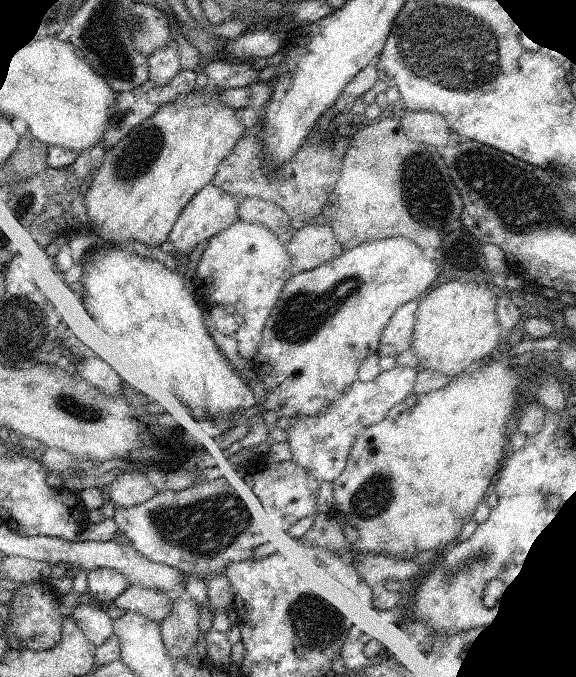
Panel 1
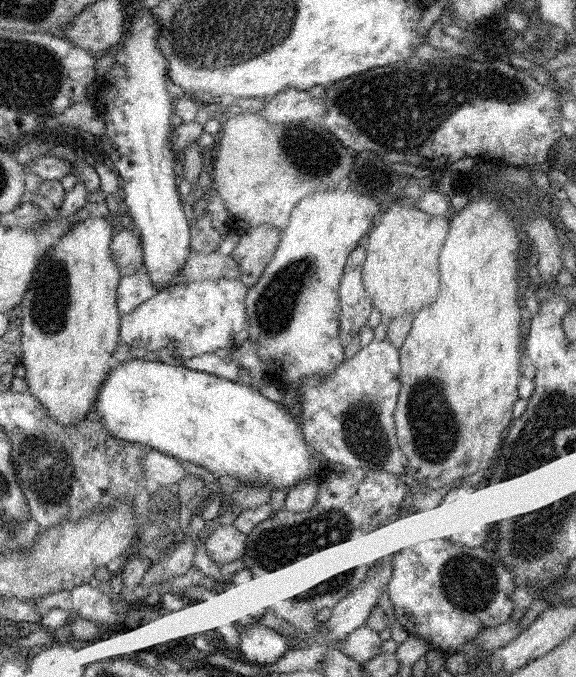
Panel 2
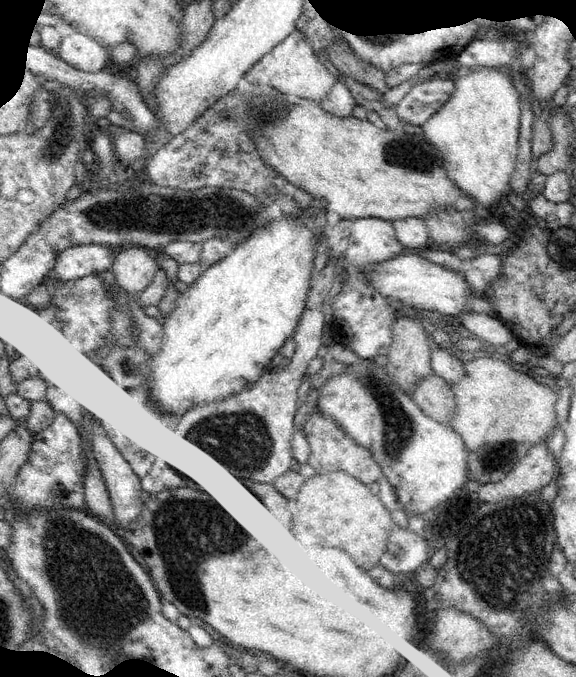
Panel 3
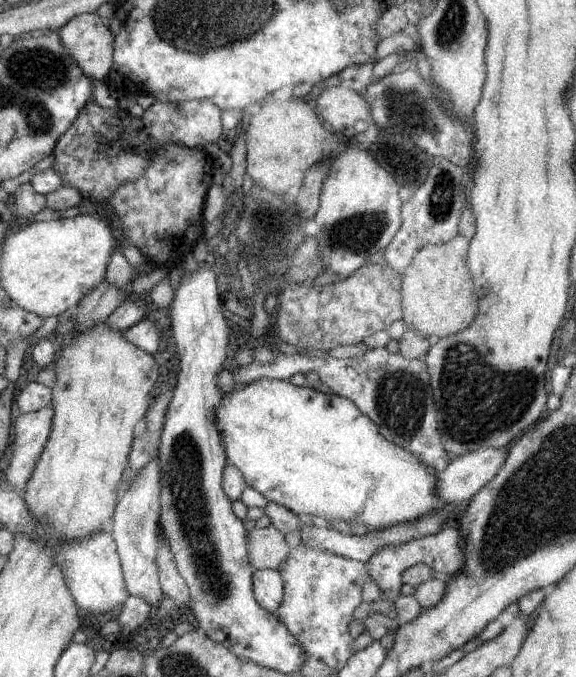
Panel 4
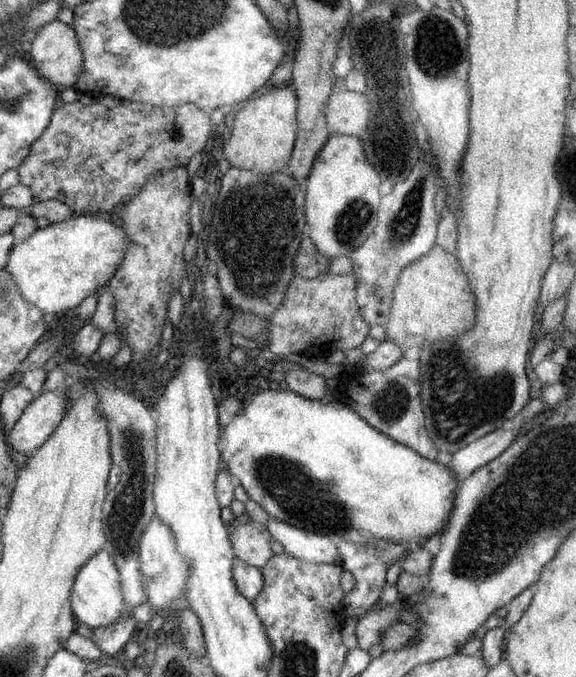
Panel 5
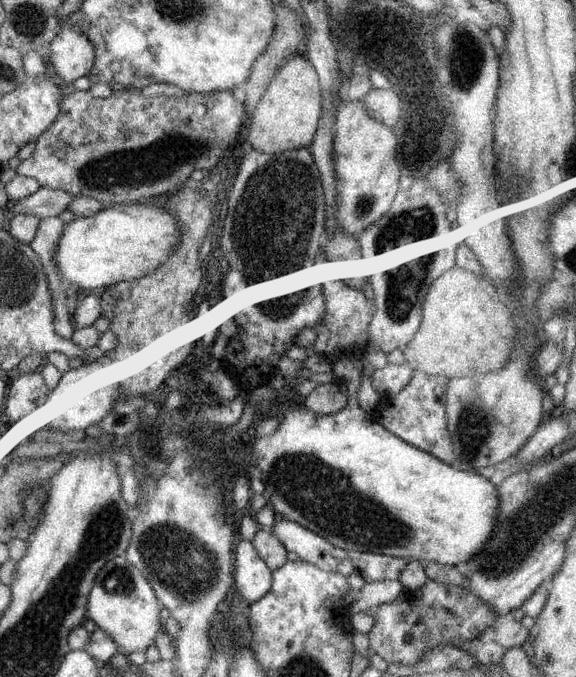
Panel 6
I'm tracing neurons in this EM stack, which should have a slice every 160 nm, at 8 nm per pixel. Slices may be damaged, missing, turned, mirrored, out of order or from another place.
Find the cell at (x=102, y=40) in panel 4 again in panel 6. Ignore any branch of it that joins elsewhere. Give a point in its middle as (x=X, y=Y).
(x=72, y=57)

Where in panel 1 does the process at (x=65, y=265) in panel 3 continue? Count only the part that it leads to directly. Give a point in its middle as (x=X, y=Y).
(x=107, y=584)

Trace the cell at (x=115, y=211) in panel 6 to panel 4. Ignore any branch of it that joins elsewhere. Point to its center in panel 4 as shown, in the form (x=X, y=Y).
(x=49, y=268)

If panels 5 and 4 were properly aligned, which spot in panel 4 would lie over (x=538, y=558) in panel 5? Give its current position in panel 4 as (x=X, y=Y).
(x=551, y=563)

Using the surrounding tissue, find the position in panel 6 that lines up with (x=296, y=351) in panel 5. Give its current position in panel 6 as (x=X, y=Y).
(x=316, y=358)

